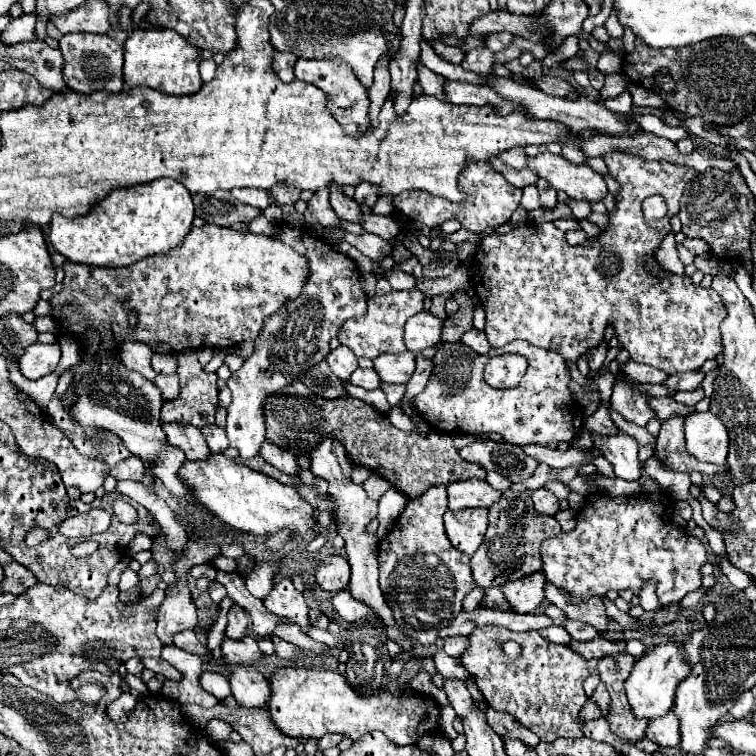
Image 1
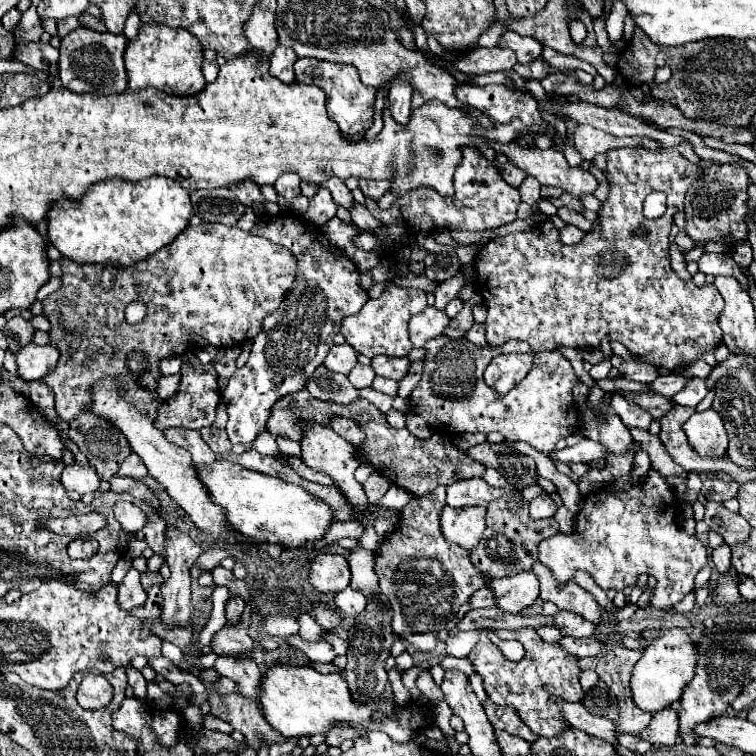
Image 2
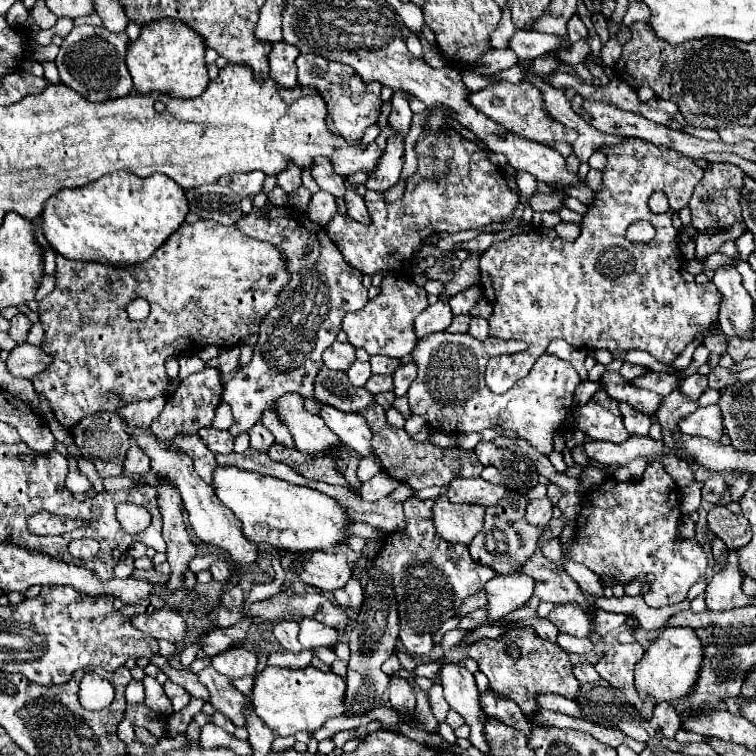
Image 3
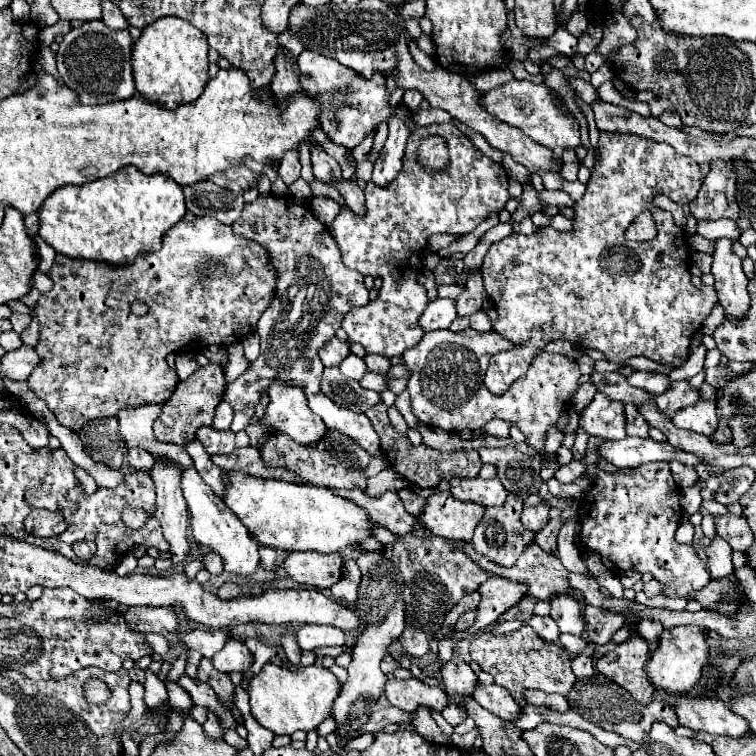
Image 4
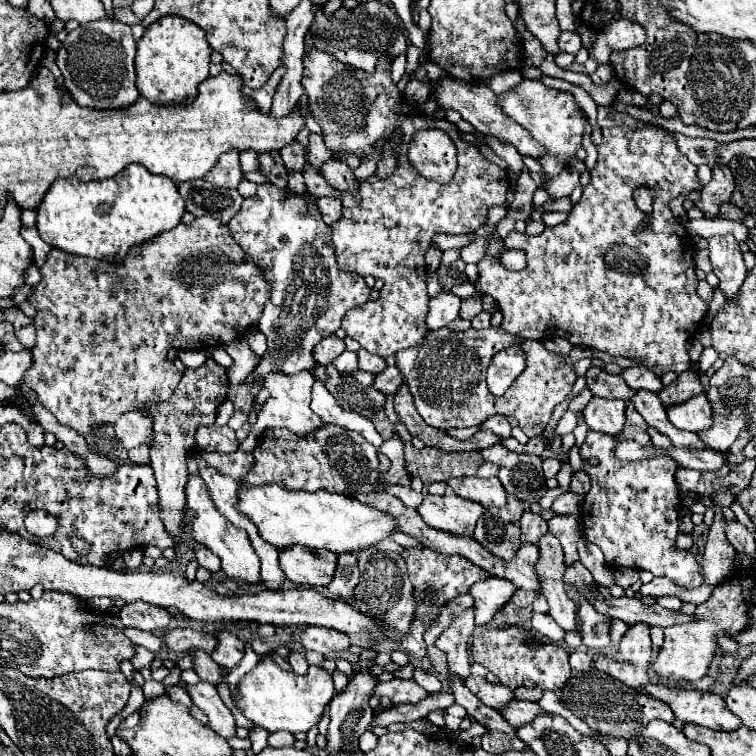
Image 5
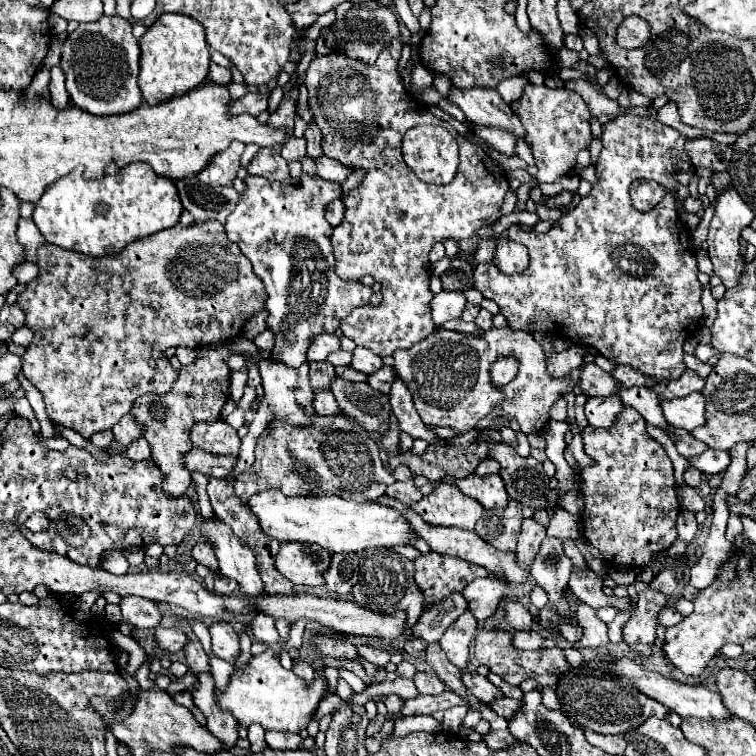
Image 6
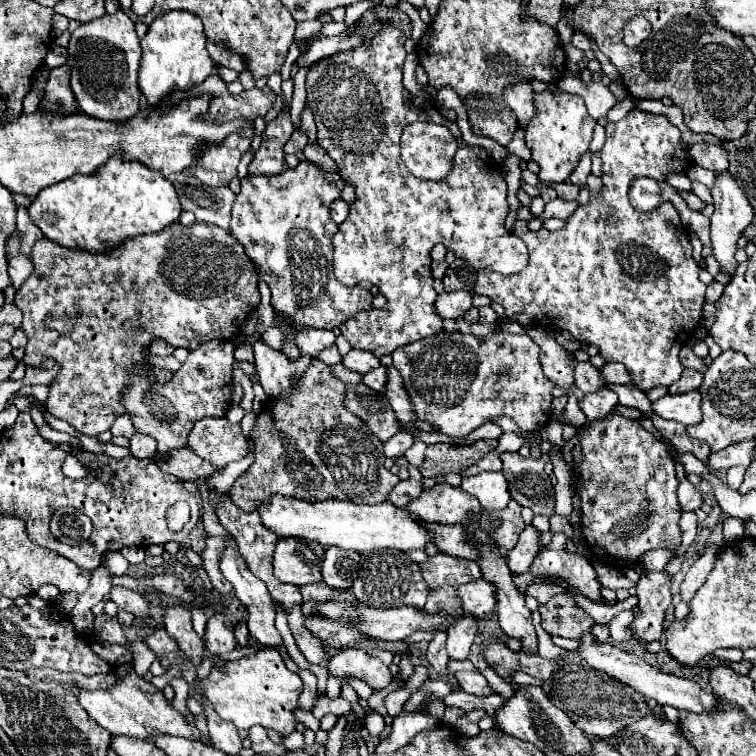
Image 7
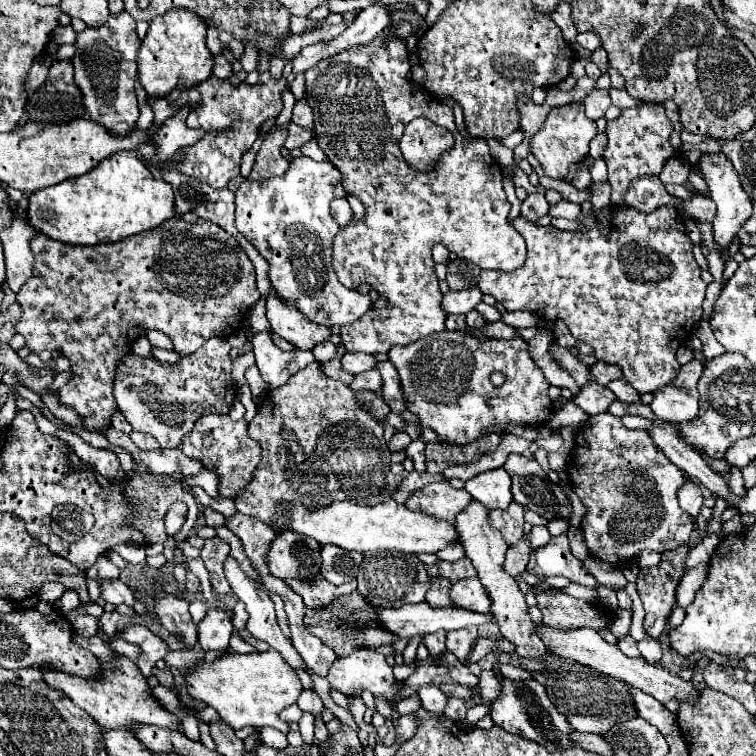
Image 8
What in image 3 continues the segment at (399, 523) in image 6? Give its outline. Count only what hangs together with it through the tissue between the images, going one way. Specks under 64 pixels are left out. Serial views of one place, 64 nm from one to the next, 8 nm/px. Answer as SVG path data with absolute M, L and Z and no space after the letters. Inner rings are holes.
M218 466L212 472L212 486L220 502L234 512L242 522L242 534L256 544L264 544L274 550L310 552L330 550L346 542L344 526L350 522L346 512L336 500L310 490L306 486L294 486L290 482L262 476L258 472L246 472L234 466Z

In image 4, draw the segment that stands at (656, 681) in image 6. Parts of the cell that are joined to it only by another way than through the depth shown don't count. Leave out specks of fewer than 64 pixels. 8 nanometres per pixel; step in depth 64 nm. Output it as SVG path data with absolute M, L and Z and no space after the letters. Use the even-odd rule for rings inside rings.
M678 696L676 698L676 714L682 726L696 730L696 732L710 732L718 736L742 738L750 734L748 722L734 714L724 702L712 696Z

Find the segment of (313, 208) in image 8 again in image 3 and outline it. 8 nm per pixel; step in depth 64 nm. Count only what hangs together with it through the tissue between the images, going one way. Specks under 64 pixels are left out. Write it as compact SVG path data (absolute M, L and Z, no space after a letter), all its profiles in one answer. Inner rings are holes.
M266 206L262 210L252 210L236 222L244 234L276 244L276 248L284 252L292 280L282 290L278 308L274 308L260 324L252 360L224 386L222 400L232 406L234 416L228 432L234 438L262 422L264 410L270 410L276 400L288 392L298 392L302 398L314 400L312 382L324 366L322 352L336 340L342 318L348 312L360 310L368 302L368 290L362 286L362 274L344 260L328 236L320 236L320 226L298 216L302 214L294 208ZM322 406L320 418L326 422L326 426L338 434L338 438L346 444L350 444L354 450L362 454L362 458L372 458L372 444L370 444L370 430L368 424L360 414L342 412L332 406Z

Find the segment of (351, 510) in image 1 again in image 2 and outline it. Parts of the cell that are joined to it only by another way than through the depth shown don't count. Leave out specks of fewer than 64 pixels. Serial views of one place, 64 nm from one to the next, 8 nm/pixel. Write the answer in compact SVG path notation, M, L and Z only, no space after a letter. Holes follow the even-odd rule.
M312 426L312 428L308 428L306 436L304 436L304 440L300 444L302 444L302 460L312 470L328 474L334 480L334 484L342 490L346 502L354 508L354 512L358 516L362 516L366 512L366 508L370 506L370 502L368 502L368 498L366 498L366 494L362 490L362 484L358 484L354 480L354 470L358 468L358 458L354 454L354 446L350 442L346 442L342 436L338 436L334 430L324 428L324 426ZM362 544L350 550L348 564L352 570L352 582L350 586L354 590L360 590L366 598L376 598L380 600L380 586L378 586L378 576L374 572L374 552L366 550Z

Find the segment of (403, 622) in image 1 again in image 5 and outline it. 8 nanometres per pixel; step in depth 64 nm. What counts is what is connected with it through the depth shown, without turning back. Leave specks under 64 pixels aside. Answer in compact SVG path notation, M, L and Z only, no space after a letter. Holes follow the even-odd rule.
M390 486L390 488L386 488L386 492L400 498L404 502L404 506L410 506L410 508L418 508L424 498L420 492L414 492L410 486ZM426 546L422 548L404 548L404 552L400 554L408 566L408 576L410 576L410 582L414 586L414 602L416 602L416 610L414 610L414 618L412 618L412 624L410 624L410 632L402 636L402 650L408 654L408 656L414 656L414 658L424 658L426 656L426 642L424 642L424 632L428 630L428 626L432 626L440 614L440 608L454 600L456 596L460 594L466 594L470 592L472 584L480 582L480 580L486 580L490 574L486 570L480 570L480 566L468 562L464 556L458 556L458 554L440 554L440 552L434 552ZM432 596L440 602L440 604L432 604Z

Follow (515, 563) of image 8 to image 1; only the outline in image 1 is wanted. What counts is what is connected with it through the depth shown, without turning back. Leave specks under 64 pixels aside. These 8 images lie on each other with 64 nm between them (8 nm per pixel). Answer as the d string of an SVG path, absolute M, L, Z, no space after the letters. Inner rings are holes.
M538 488L532 492L532 502L534 502L534 508L540 512L540 514L548 514L548 516L554 516L558 512L558 498L546 490L546 488Z

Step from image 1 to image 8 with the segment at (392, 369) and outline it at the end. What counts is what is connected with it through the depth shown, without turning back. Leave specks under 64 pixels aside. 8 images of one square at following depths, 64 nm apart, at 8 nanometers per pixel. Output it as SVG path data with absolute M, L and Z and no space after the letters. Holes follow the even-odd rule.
M346 352L342 358L342 368L350 374L360 374L376 366L376 358L372 354L362 354L362 352Z

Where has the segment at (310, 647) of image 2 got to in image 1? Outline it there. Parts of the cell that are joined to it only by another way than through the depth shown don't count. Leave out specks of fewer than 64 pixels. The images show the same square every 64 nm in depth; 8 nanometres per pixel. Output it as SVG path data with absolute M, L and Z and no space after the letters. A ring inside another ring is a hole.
M280 622L273 634L282 638L282 640L286 640L286 642L296 644L298 648L302 648L302 650L306 650L306 652L314 652L314 654L320 654L320 656L326 656L326 654L328 654L328 646L318 644L318 642L314 642L312 638L308 638L308 636L306 636L296 624L292 624L292 622Z

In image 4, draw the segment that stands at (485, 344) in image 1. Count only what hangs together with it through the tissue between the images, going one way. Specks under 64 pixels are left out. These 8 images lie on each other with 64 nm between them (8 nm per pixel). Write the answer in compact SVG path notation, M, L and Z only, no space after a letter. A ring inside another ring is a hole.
M476 312L470 316L470 328L476 332L488 332L492 330L492 322L486 312Z

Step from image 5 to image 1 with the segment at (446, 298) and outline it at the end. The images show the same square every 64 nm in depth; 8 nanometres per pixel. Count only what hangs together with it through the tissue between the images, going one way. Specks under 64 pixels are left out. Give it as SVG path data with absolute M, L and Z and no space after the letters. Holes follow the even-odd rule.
M420 312L412 316L404 326L404 344L412 354L422 352L424 348L440 342L442 320L432 316L430 312Z

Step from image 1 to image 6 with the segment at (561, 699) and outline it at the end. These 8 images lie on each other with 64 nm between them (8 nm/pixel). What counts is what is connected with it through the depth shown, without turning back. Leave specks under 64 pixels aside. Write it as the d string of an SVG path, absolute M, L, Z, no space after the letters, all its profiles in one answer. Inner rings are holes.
M486 630L486 632L478 632L476 640L474 640L474 656L480 664L488 666L490 672L498 674L504 682L508 682L510 686L520 686L522 680L526 678L534 678L538 680L538 684L556 688L558 680L562 674L566 674L570 670L570 664L566 660L566 654L562 648L554 646L554 648L546 648L546 650L536 650L536 652L526 652L526 650L518 650L512 644L512 634L508 630Z

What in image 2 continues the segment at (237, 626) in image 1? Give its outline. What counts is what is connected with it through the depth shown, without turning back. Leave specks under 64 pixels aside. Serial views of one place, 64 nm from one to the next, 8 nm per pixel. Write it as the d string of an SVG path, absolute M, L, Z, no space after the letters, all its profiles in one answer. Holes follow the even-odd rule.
M230 596L228 604L226 604L226 620L230 626L238 626L240 618L244 612L244 600L240 600L238 596Z

